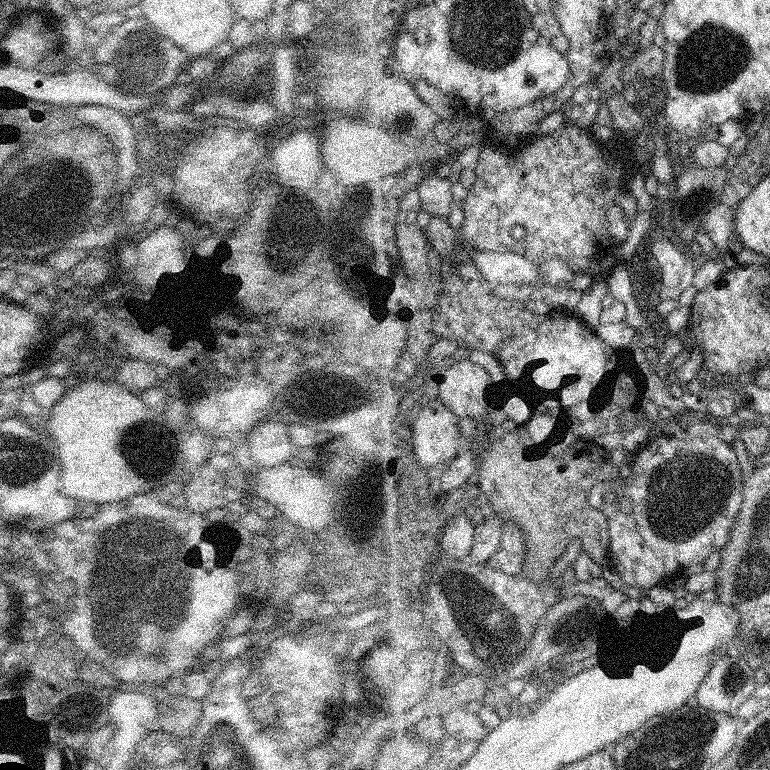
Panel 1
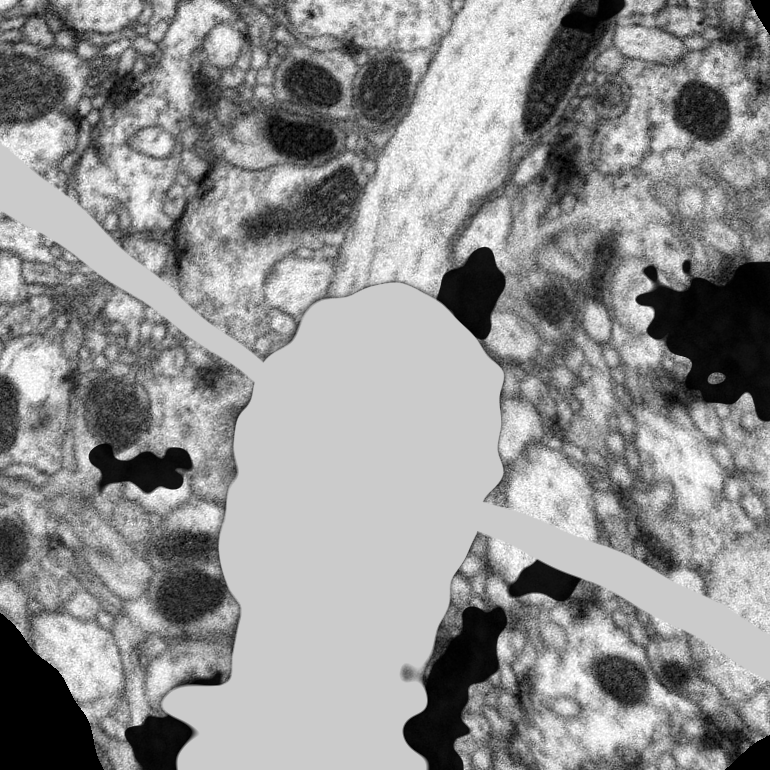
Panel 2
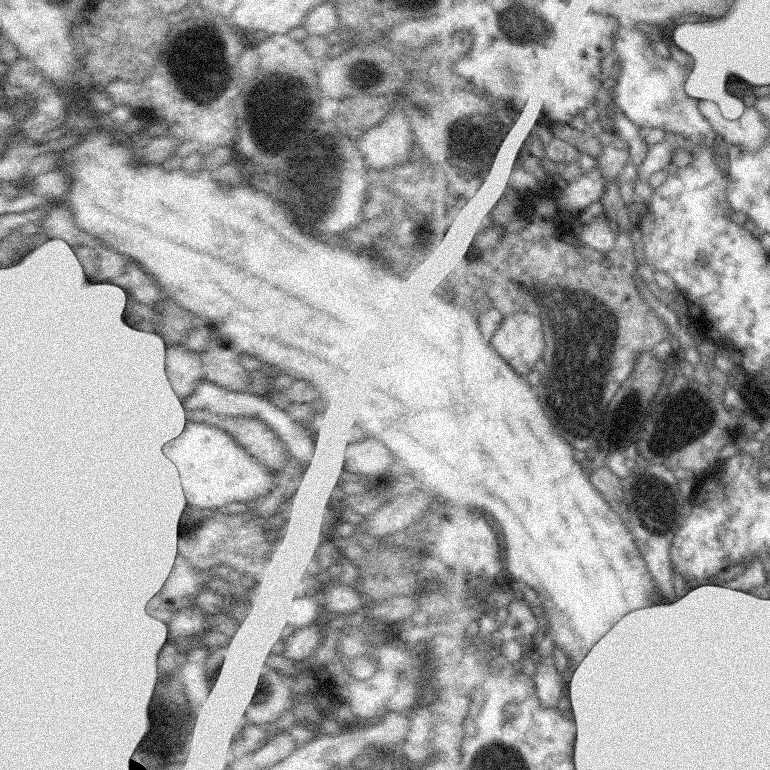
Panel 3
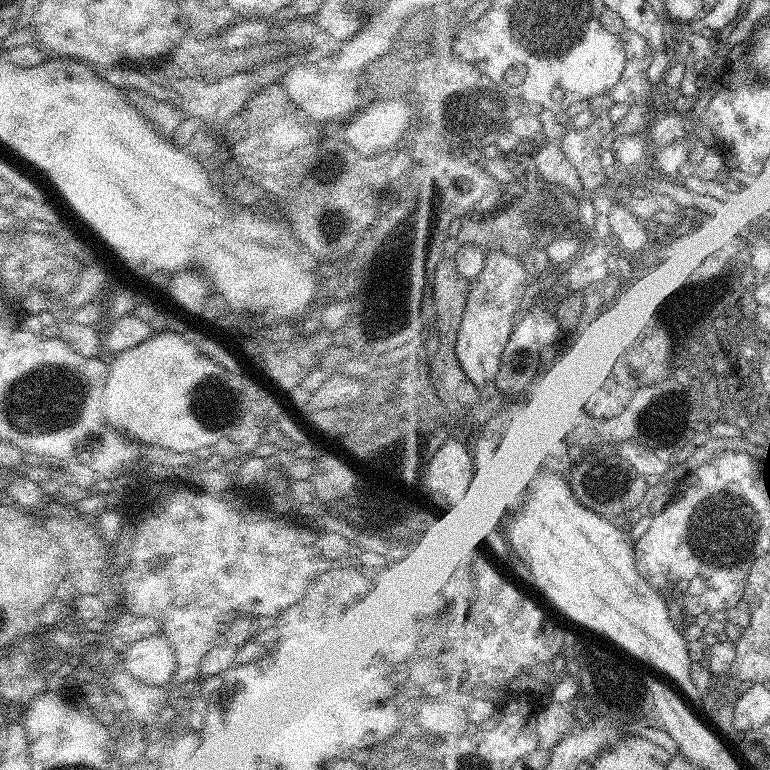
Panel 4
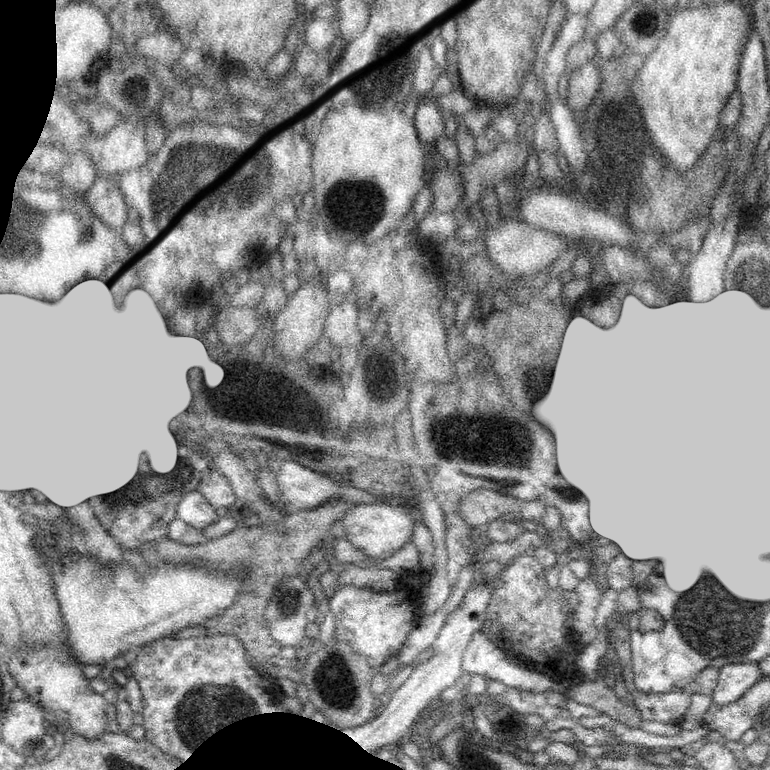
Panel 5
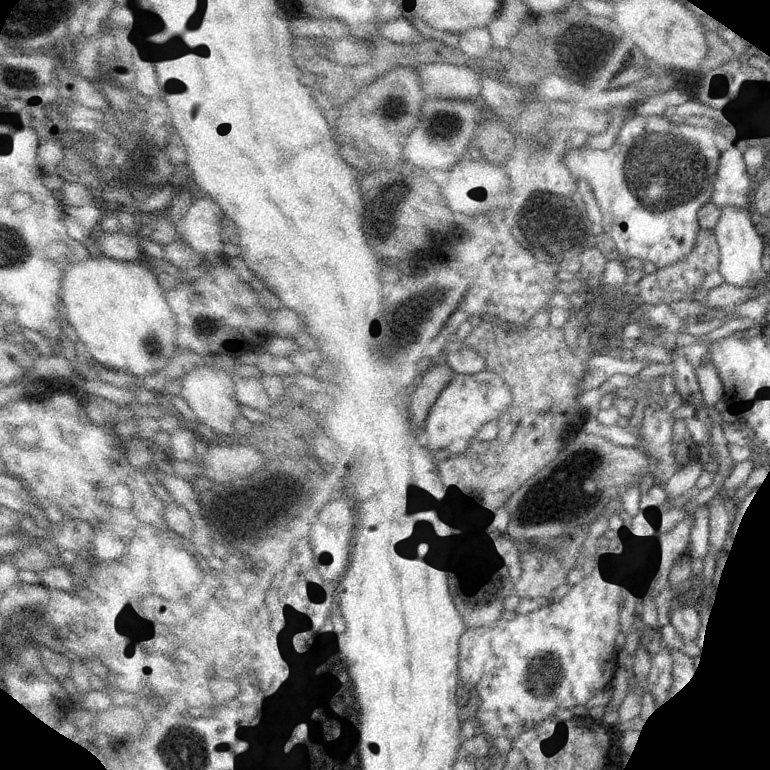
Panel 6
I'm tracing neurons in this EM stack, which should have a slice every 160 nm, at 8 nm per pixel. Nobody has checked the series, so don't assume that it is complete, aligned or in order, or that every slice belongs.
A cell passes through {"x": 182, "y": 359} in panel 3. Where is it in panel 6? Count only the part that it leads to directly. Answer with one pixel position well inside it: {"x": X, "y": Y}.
{"x": 200, "y": 228}

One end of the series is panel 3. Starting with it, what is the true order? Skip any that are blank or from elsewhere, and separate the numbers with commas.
3, 2, 6, 4, 5, 1

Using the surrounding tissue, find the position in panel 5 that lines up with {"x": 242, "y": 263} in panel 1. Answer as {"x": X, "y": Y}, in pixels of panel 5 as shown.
{"x": 529, "y": 335}

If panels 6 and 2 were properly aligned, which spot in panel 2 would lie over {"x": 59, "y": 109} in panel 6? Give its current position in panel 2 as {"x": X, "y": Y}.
{"x": 479, "y": 764}

